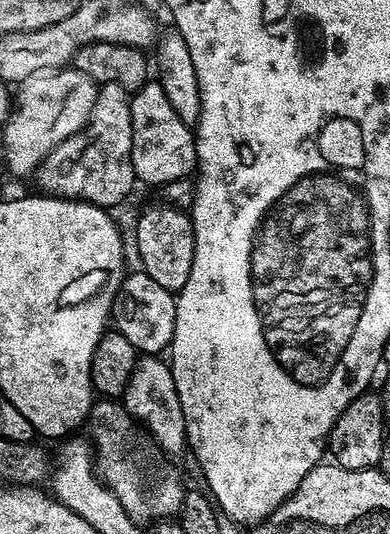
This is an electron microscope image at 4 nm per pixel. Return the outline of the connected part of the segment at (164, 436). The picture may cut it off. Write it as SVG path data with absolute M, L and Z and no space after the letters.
M146 354L139 359L120 400L126 411L149 433L163 453L178 452L187 447L186 423L184 410L180 410L180 394L176 394L176 382L172 378L170 365L161 355Z

